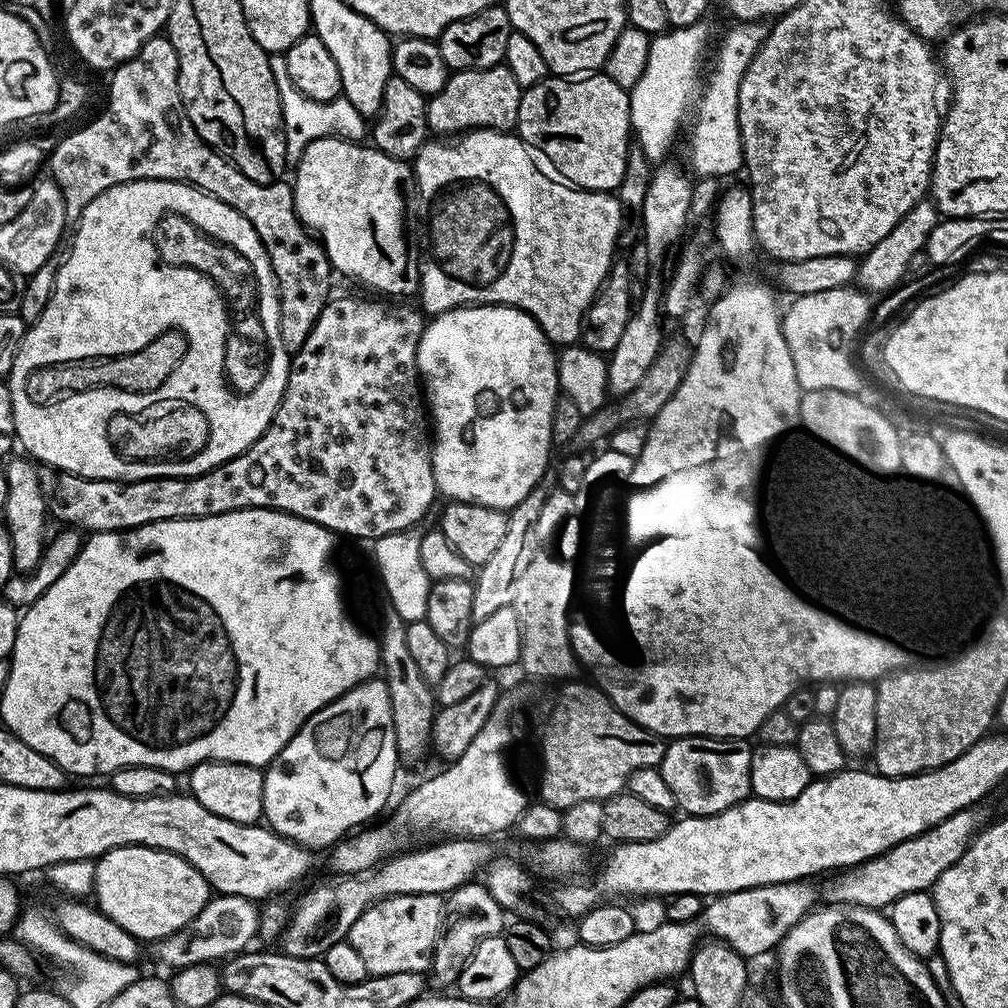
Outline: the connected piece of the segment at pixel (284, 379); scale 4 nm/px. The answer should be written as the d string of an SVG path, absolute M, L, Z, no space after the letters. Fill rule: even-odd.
M135 180L110 186L110 190L98 194L98 198L94 198L94 202L90 202L90 206L82 210L80 219L74 225L74 231L76 237L70 240L70 251L58 270L50 302L46 310L42 310L42 318L38 318L38 322L34 322L25 331L16 351L12 371L6 377L12 397L14 426L19 447L24 447L29 452L25 453L41 465L55 468L64 474L84 476L88 480L145 480L155 476L201 476L204 472L214 470L235 456L243 454L272 425L280 399L284 397L290 371L290 354L282 348L280 337L280 293L276 286L276 275L272 272L268 252L262 246L254 226L250 226L250 222L246 222L246 218L242 218L238 210L226 206L226 202L214 198L201 188L192 187L191 184L179 180ZM167 212L191 216L196 224L207 228L208 232L222 234L222 238L233 241L258 264L256 277L260 287L260 320L270 334L270 346L274 354L268 356L265 370L268 373L268 380L264 380L264 384L260 382L249 393L239 395L234 392L225 376L224 350L230 339L230 313L223 294L211 278L201 275L198 270L179 268L160 259L154 233L156 223ZM169 324L175 324L187 332L189 338L187 357L183 358L182 366L175 372L175 376L153 392L129 392L126 396L116 396L116 388L98 387L95 390L75 391L56 404L34 403L24 396L24 379L28 376L28 372L37 369L39 365L49 361L70 362L73 357L91 355L91 352L125 350L137 352L139 346L145 345L147 340L152 340L161 329L168 329ZM160 397L179 397L181 402L156 404L156 408L150 408L150 412L137 414L140 416L142 428L148 426L148 430L156 430L156 412L158 412L158 430L172 430L174 438L166 448L166 465L154 463L154 456L158 452L144 454L144 462L127 461L123 456L116 460L119 454L112 456L112 452L108 452L108 444L104 444L104 420L108 420L108 412L117 415L116 408L140 408L140 404L150 405L153 401L160 400ZM187 401L199 404L205 412L208 412L208 418L212 422L212 444L208 444L208 448L194 460L177 465L176 460L180 460L180 456L188 456L188 452L196 452L196 448L204 444L204 416L200 416L200 412L192 412L192 408L184 408L184 402Z

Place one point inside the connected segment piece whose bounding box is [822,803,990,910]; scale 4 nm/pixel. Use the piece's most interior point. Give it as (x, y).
(914, 865)

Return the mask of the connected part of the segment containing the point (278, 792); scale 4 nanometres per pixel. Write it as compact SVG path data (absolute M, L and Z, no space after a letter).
M383 679L363 680L309 716L294 738L290 738L288 745L267 765L264 772L263 819L267 827L279 836L304 848L331 849L353 830L377 819L375 816L388 804L388 795L396 780L396 768L398 761L394 722L390 714L390 694Z

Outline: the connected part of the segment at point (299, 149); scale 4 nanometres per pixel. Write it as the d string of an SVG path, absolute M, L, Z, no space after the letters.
M280 54L271 57L274 82L278 86L278 94L282 102L282 114L284 115L284 137L288 143L288 163L295 166L302 158L306 146L318 138L327 136L339 136L342 140L360 142L366 136L366 118L354 106L343 98L337 98L331 102L311 100L303 96L290 82L290 74L286 70L284 56Z

